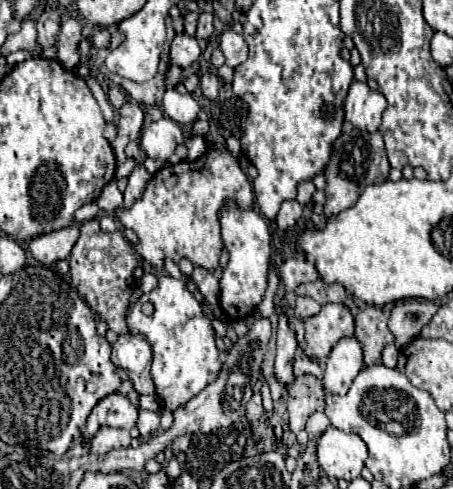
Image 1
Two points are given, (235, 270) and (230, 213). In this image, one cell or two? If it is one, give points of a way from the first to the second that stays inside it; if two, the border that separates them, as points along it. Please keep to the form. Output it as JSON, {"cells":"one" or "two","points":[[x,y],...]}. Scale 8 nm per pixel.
{"cells":"one","points":[[250,248]]}

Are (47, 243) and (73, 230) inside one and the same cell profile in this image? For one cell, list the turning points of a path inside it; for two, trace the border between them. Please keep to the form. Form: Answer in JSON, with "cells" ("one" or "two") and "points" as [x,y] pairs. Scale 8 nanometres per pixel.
{"cells":"one","points":[[62,237]]}

